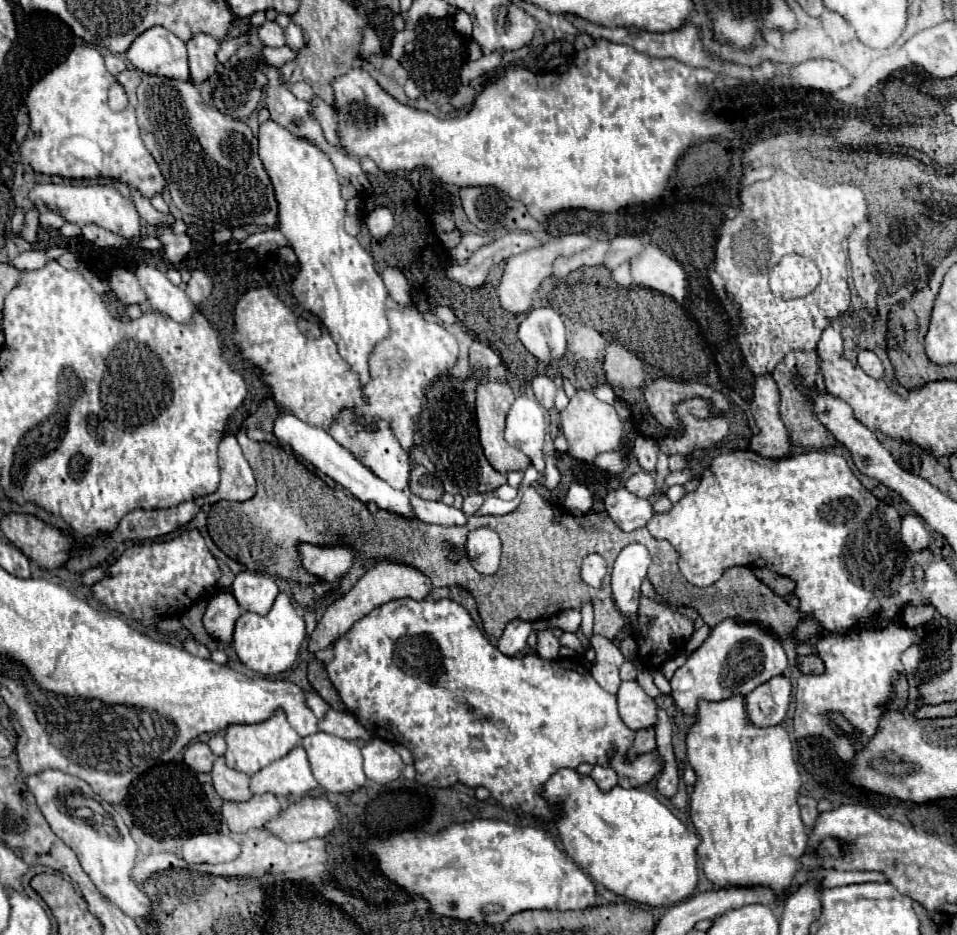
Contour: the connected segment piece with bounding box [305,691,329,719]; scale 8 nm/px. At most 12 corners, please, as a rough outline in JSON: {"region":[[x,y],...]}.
{"region":[[305,691],[307,707],[317,715],[325,715],[329,707],[315,691]]}

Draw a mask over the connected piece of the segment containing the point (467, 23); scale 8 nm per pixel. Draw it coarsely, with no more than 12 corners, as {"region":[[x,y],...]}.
{"region":[[457,9],[455,29],[461,35],[471,35],[471,17]]}

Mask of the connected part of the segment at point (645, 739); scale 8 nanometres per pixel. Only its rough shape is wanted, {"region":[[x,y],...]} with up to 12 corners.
{"region":[[651,727],[637,733],[627,759],[655,749],[655,731]]}

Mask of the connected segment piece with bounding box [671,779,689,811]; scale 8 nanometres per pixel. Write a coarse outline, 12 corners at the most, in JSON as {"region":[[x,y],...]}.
{"region":[[683,779],[679,791],[673,795],[673,805],[681,811],[687,809],[689,797]]}

